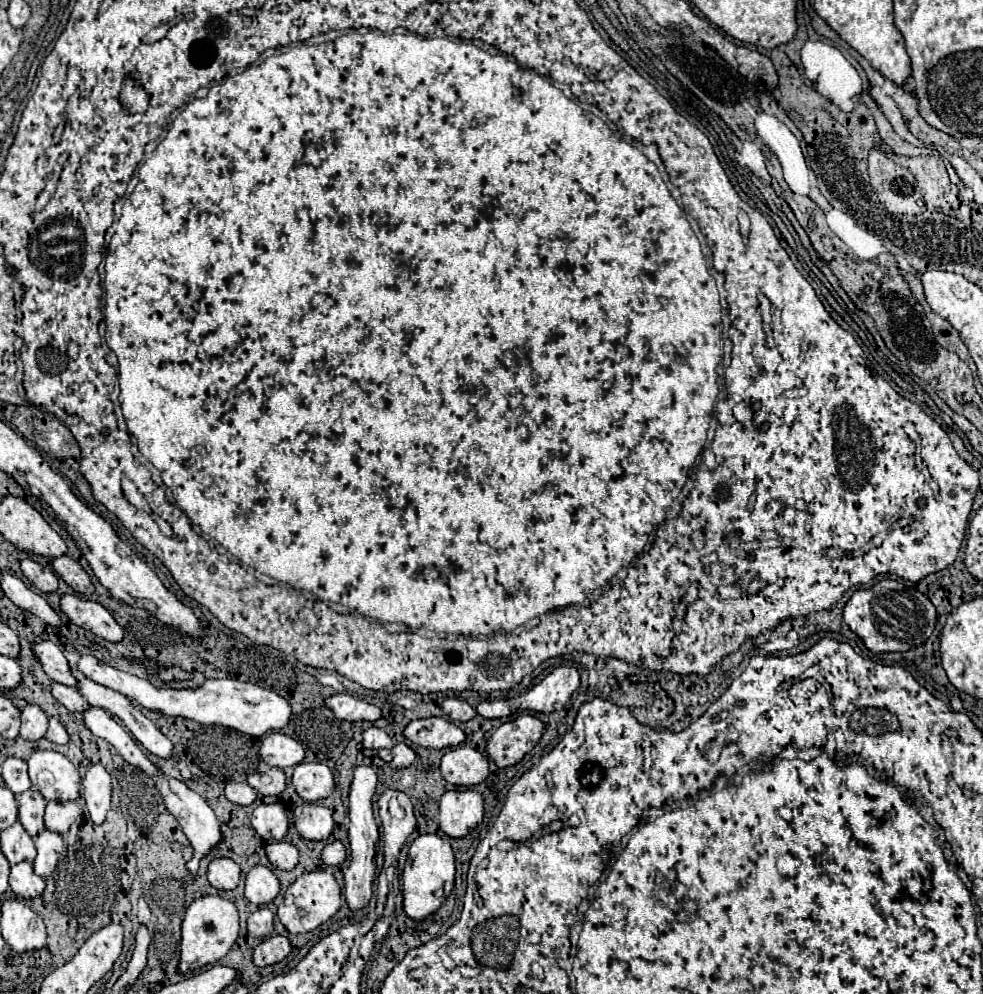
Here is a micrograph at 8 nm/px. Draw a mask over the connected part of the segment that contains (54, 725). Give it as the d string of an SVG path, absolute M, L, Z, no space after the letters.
M50 717L50 727L48 727L48 731L46 731L46 739L48 739L48 741L54 741L54 743L58 743L58 745L68 743L68 733L66 733L64 725L62 725L56 717Z

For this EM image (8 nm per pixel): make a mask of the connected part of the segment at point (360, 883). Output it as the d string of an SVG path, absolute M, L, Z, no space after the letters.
M356 767L354 779L350 785L350 803L348 803L348 815L350 815L350 829L348 829L348 839L350 839L350 865L344 873L344 891L346 891L346 901L352 911L362 909L368 905L372 897L372 883L376 877L376 845L378 845L378 825L374 821L372 813L372 797L376 793L376 773L372 767Z

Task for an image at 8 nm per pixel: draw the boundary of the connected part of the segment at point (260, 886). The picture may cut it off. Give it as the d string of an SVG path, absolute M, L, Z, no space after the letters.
M256 865L246 875L246 899L254 905L268 905L280 891L280 881L276 875L264 867Z

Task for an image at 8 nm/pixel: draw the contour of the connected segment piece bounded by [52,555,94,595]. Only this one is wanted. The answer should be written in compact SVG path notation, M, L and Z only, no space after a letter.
M60 555L60 557L54 557L52 559L52 569L76 591L76 593L82 593L82 595L92 595L94 593L94 585L92 585L92 579L90 575L82 569L82 565L68 557L68 555Z

